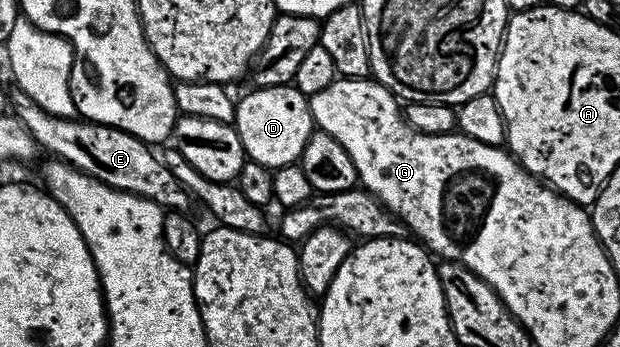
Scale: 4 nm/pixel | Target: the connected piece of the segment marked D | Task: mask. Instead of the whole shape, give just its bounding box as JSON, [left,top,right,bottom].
[235,84,315,168]

